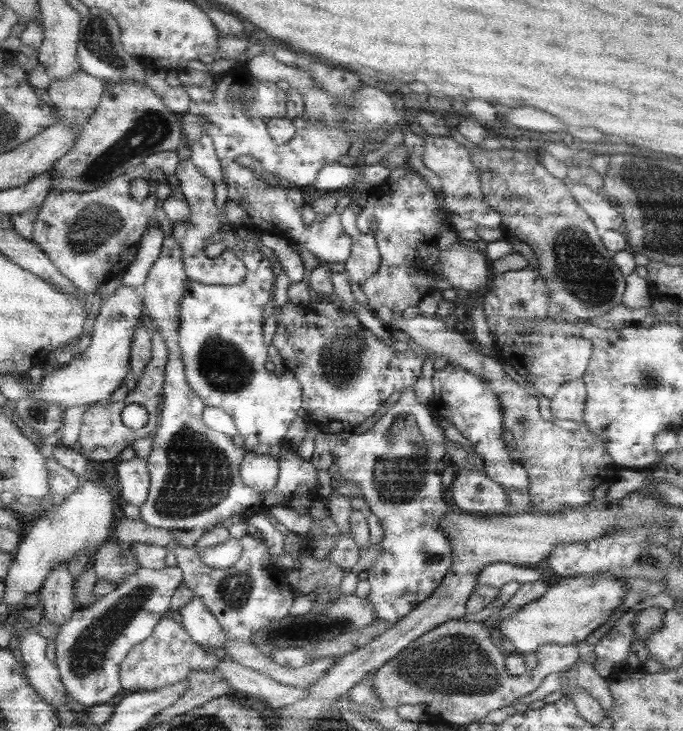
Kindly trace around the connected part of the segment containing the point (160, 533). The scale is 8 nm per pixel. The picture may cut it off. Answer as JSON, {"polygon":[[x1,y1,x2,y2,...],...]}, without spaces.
{"polygon":[[123,519,118,520,115,535,123,542,131,545,135,542,150,544,150,546,170,547,174,543,174,532,170,529,152,526,144,520]]}

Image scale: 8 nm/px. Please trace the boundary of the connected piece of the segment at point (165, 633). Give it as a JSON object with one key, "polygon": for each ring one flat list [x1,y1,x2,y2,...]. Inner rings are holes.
{"polygon":[[180,617,164,618,164,621,156,627,152,637,135,646,123,664,124,690,158,691,172,684,178,684,189,678,195,670,216,670,222,658,201,647,199,642,192,639,186,631,186,627]]}

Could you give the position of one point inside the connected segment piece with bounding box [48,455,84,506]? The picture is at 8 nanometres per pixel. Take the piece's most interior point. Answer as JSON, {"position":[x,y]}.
{"position":[64,482]}

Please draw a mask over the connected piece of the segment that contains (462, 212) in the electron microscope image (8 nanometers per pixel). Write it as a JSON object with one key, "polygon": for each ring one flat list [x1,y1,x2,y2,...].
{"polygon":[[422,134,424,148,422,148,422,164,440,177,442,191,440,191,444,210,450,215,458,215,462,219,470,219,480,227,498,229,501,227,501,217,496,210,484,202,483,190,479,170,472,164,472,152,452,138,444,136,429,136]]}

